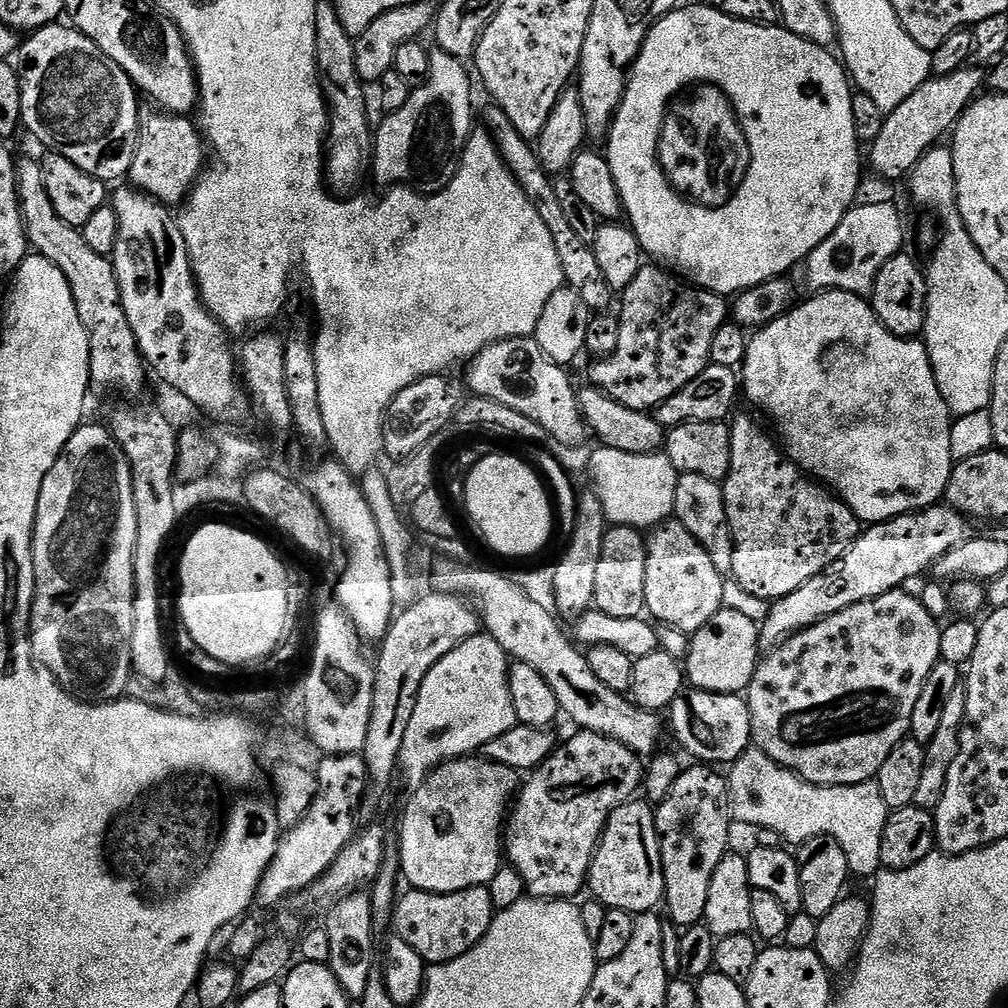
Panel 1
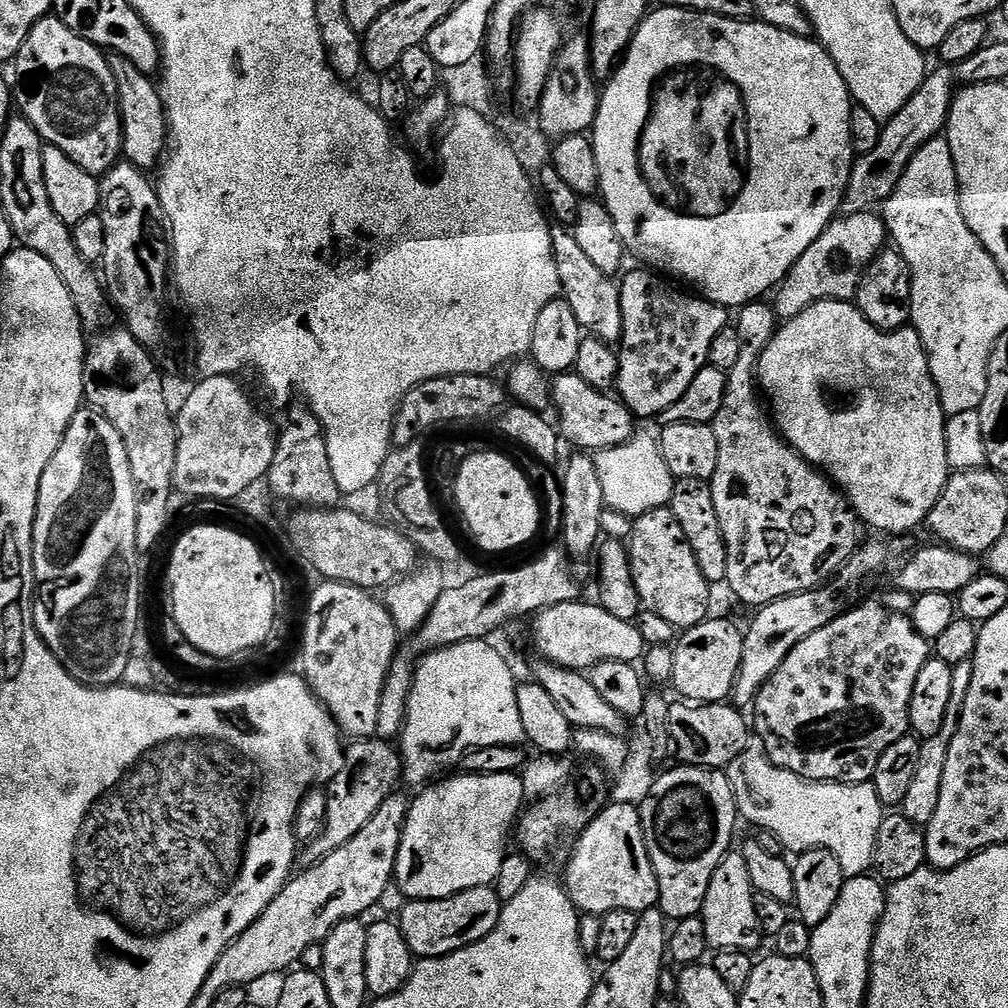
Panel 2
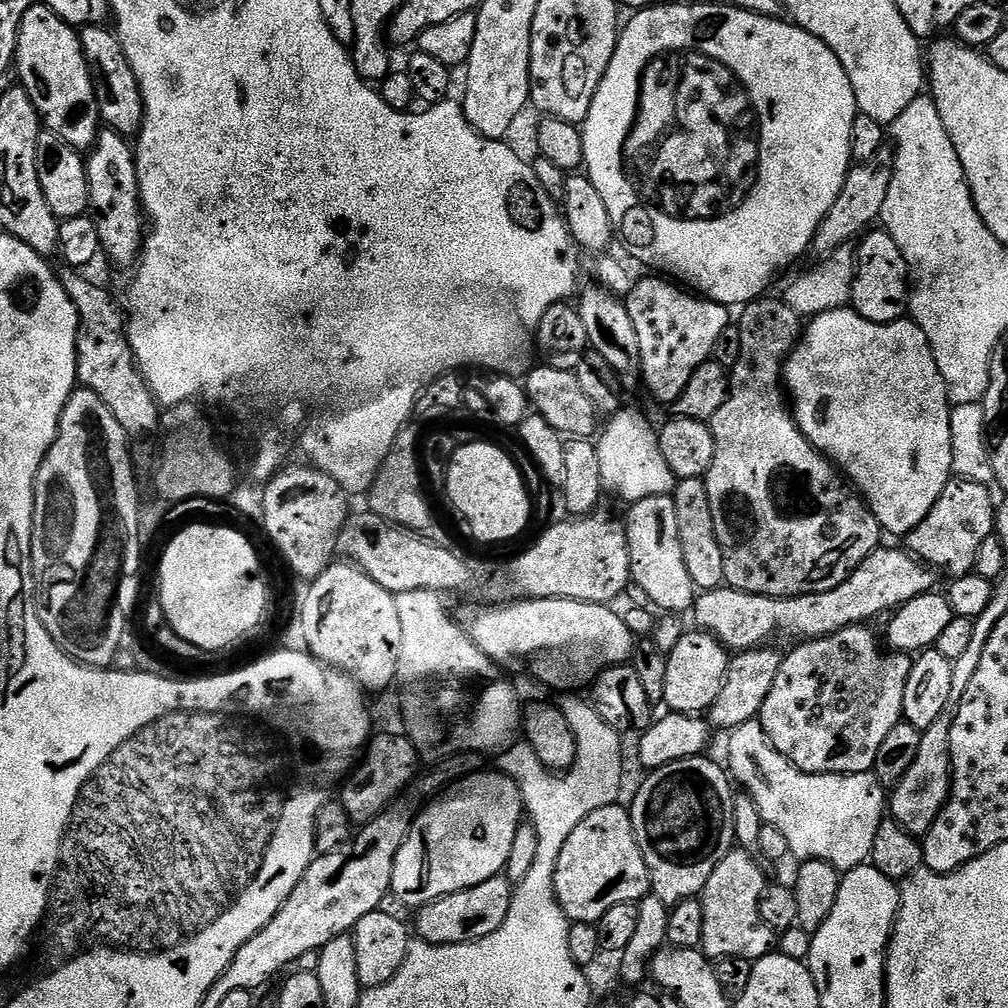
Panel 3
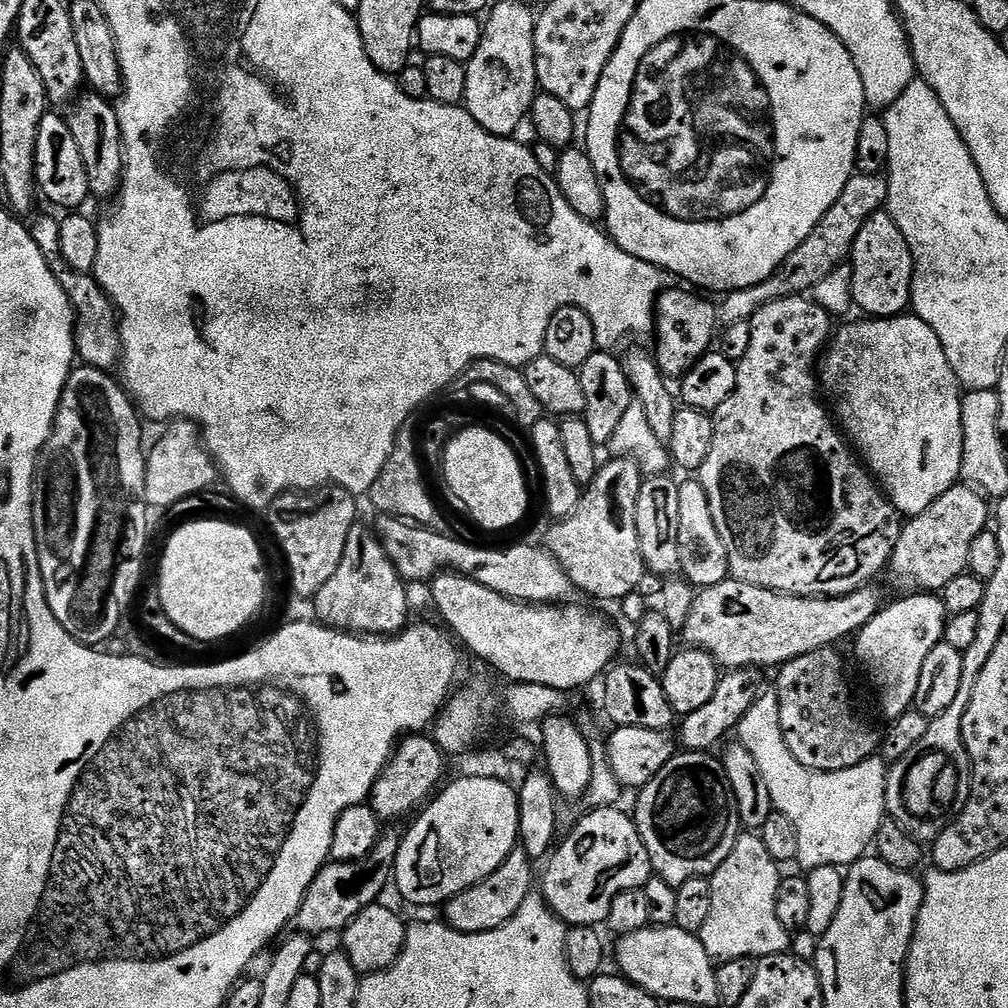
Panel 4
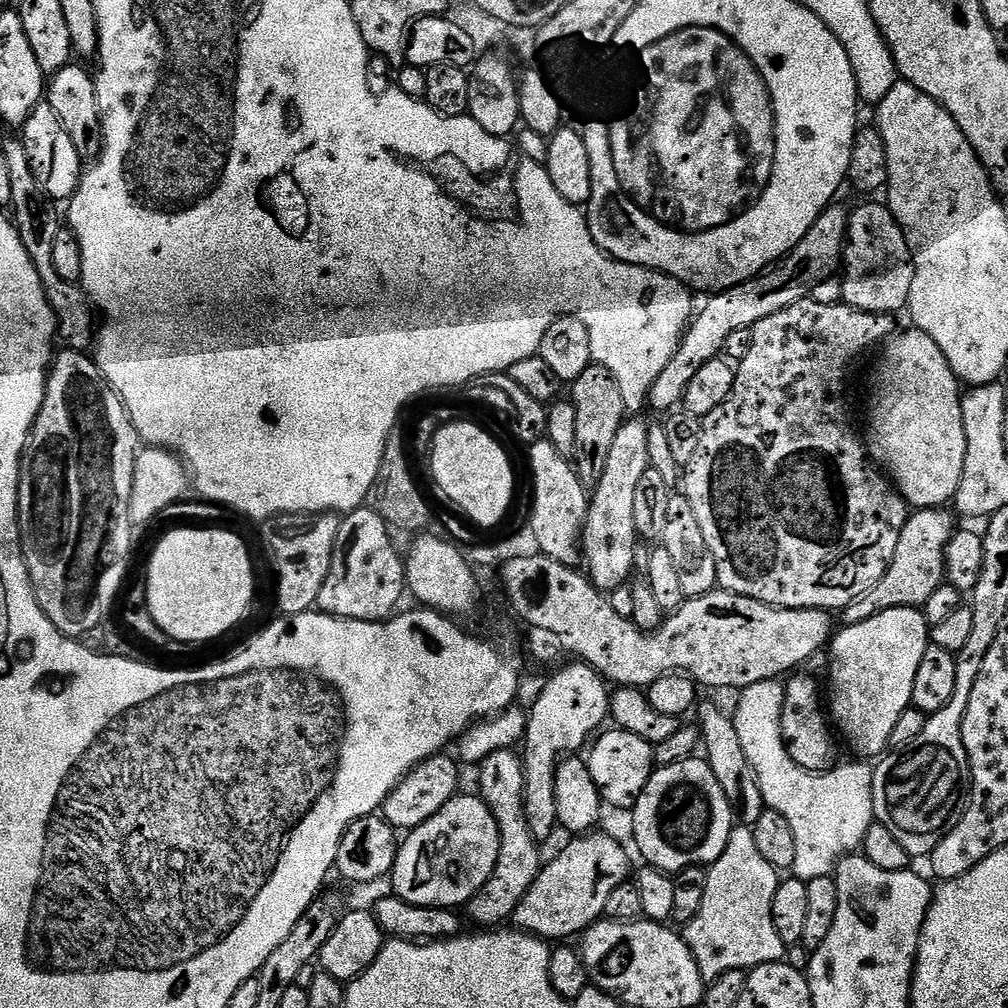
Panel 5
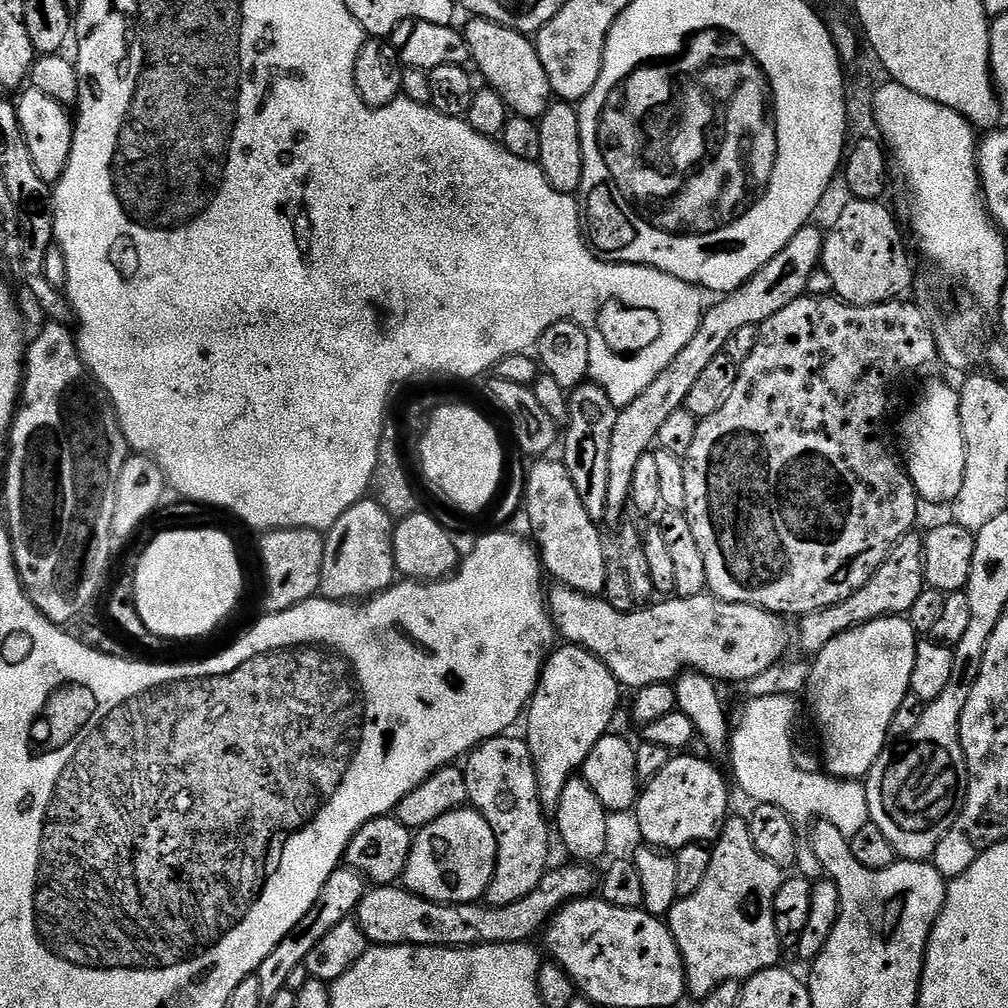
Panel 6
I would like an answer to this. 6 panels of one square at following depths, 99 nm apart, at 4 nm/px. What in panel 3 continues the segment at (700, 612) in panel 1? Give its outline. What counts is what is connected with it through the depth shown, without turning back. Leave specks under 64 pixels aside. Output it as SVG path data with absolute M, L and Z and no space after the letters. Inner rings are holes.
M671 495L642 498L633 503L626 515L628 549L632 567L631 583L636 584L661 608L664 614L684 614L696 603L698 589L686 570L682 542L678 538L678 518Z

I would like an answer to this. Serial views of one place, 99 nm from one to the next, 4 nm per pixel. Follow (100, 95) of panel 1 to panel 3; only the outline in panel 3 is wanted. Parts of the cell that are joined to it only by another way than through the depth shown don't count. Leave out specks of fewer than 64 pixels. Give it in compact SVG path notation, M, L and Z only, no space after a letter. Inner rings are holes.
M33 2L30 10L26 10L22 18L20 36L16 40L14 68L15 71L20 71L19 83L30 94L43 127L49 132L58 134L78 150L91 149L102 131L100 106L96 97L97 83L92 75L92 69L88 67L77 29L62 18L58 18L58 14L54 14L54 10L50 10L47 3Z

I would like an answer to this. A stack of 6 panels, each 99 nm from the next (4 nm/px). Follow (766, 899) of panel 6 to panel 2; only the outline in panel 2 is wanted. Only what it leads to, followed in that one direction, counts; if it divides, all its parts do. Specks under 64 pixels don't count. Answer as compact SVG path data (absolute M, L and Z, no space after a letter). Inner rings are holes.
M729 850L718 862L710 878L710 890L706 890L706 902L702 919L706 926L706 942L709 949L733 948L739 952L755 953L762 941L758 914L754 914L756 892L750 882L750 870L746 866L743 851Z

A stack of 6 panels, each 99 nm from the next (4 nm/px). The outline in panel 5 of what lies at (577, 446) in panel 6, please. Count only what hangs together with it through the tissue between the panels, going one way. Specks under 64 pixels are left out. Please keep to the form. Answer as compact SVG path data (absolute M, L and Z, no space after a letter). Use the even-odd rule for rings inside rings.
M598 363L589 364L578 378L571 381L570 399L578 414L578 434L576 435L576 451L574 467L585 489L591 490L598 486L602 478L602 470L606 470L606 458L610 458L610 445L618 430L624 425L626 409L622 402L622 390L618 390L618 382L614 382L614 374L606 370L606 366Z

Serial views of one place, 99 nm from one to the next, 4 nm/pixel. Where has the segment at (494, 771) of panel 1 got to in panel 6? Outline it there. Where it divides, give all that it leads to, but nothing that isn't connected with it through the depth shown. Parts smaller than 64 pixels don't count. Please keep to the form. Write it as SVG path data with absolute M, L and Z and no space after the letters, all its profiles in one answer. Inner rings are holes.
M465 806L442 814L438 822L430 822L430 826L415 833L402 884L415 896L421 896L423 900L432 900L435 904L475 904L487 893L495 869L494 830L490 830L490 822L486 822L486 818L482 818L480 812L471 806Z

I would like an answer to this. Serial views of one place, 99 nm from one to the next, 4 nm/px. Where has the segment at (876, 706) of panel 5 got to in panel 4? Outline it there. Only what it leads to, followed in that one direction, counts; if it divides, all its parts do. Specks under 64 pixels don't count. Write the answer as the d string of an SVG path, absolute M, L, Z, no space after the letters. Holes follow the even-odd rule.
M939 595L905 596L908 596L905 600L885 603L880 613L870 618L870 622L866 622L866 626L854 636L856 660L880 691L880 708L888 722L899 721L913 707L912 695L918 686L918 670L922 670L926 654L930 654L930 650L934 650L944 638L946 613Z

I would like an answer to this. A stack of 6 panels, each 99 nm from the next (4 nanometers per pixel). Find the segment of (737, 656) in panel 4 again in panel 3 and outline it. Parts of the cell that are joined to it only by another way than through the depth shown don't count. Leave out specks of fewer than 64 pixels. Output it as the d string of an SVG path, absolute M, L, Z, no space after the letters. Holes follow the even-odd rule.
M881 546L875 548L866 559L859 564L855 570L834 590L825 592L812 592L809 596L794 596L791 598L777 598L775 596L755 596L749 592L740 592L736 588L721 586L713 588L710 592L700 592L694 605L696 620L701 629L715 636L725 648L729 650L747 650L758 648L769 643L768 640L775 632L781 632L784 636L800 636L796 638L815 638L818 636L829 636L842 630L851 624L864 624L872 622L875 616L883 612L891 613L901 608L903 604L909 604L914 598L925 596L927 592L933 591L937 586L938 573L935 568L917 560L911 552L900 548L887 548Z

